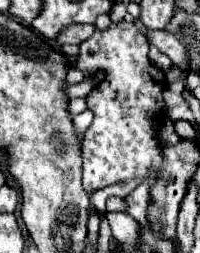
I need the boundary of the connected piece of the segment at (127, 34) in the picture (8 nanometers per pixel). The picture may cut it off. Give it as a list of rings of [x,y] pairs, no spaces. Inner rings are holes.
[[[126,20],[120,22],[120,24],[112,24],[108,30],[96,30],[96,32],[92,34],[92,38],[88,38],[86,42],[80,44],[80,54],[78,54],[76,62],[74,62],[74,68],[82,70],[88,78],[94,76],[98,70],[104,70],[104,72],[106,72],[106,78],[88,94],[88,108],[94,112],[94,122],[92,122],[92,126],[86,130],[84,142],[82,142],[82,158],[84,158],[82,186],[84,186],[84,190],[90,194],[90,192],[94,192],[94,190],[100,190],[100,188],[104,188],[104,186],[110,186],[110,184],[114,184],[114,182],[118,182],[118,180],[128,180],[128,178],[148,180],[148,184],[152,186],[152,182],[156,182],[156,166],[160,166],[160,150],[162,150],[162,148],[160,148],[160,140],[158,140],[158,128],[160,128],[160,110],[164,108],[164,100],[162,100],[164,78],[156,78],[156,76],[154,76],[154,68],[152,68],[152,64],[150,64],[150,60],[148,60],[148,40],[146,40],[146,36],[134,26],[134,22],[126,22]]]

